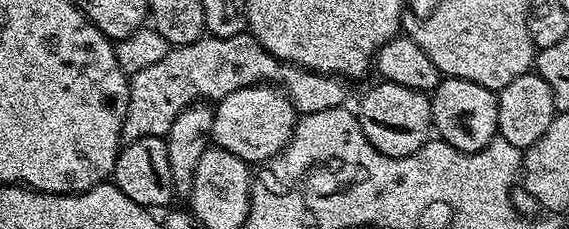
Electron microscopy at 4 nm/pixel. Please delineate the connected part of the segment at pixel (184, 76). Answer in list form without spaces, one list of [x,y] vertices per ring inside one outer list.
[[[242,33],[221,39],[209,35],[196,39],[186,47],[169,49],[165,56],[154,58],[147,69],[139,69],[129,81],[129,104],[121,137],[125,143],[152,135],[165,136],[171,121],[185,107],[198,101],[216,101],[235,93],[235,89],[267,83],[280,87],[301,115],[323,113],[323,109],[346,106],[350,84],[339,75],[324,75],[293,63],[284,63],[267,51],[255,36]]]

